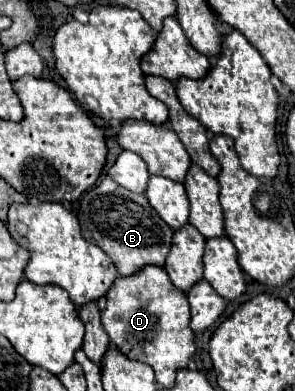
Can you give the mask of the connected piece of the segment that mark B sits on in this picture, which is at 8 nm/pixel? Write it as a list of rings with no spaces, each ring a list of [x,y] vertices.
[[[109,176],[101,178],[91,190],[81,196],[77,218],[83,238],[103,248],[115,262],[115,268],[121,276],[131,276],[145,264],[165,264],[173,230],[159,218],[159,214],[149,206],[143,194],[125,190]]]

